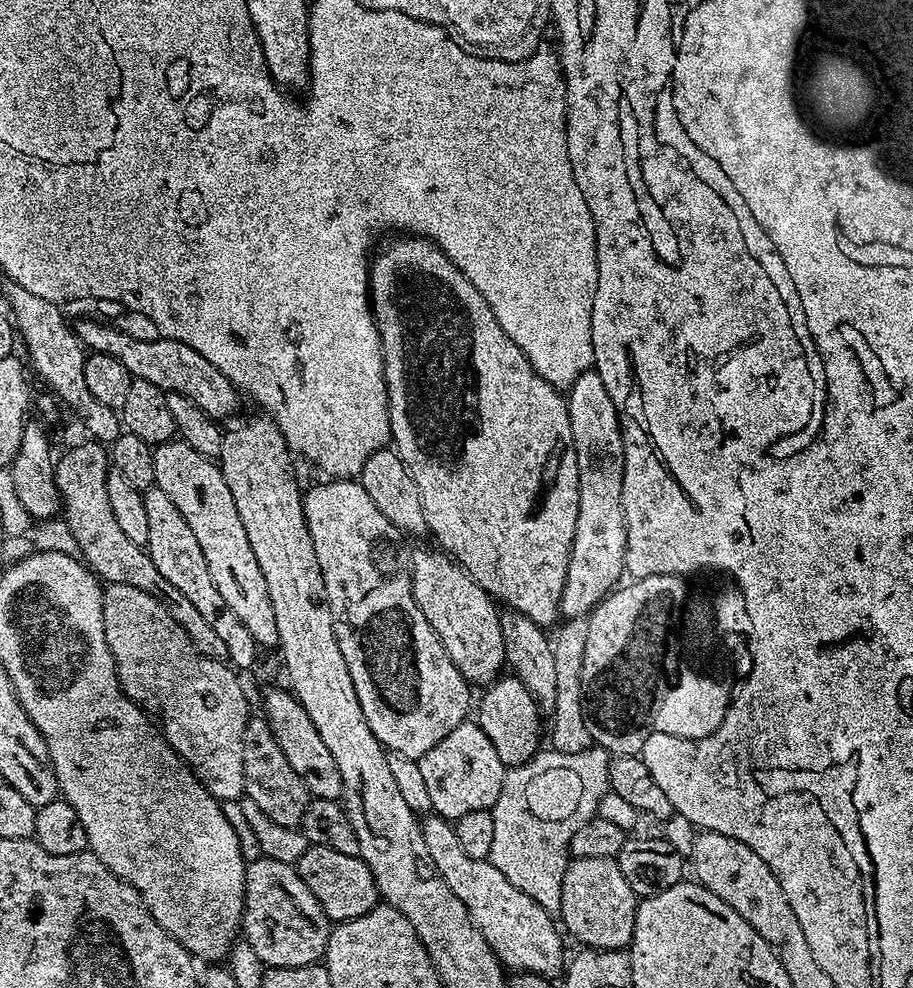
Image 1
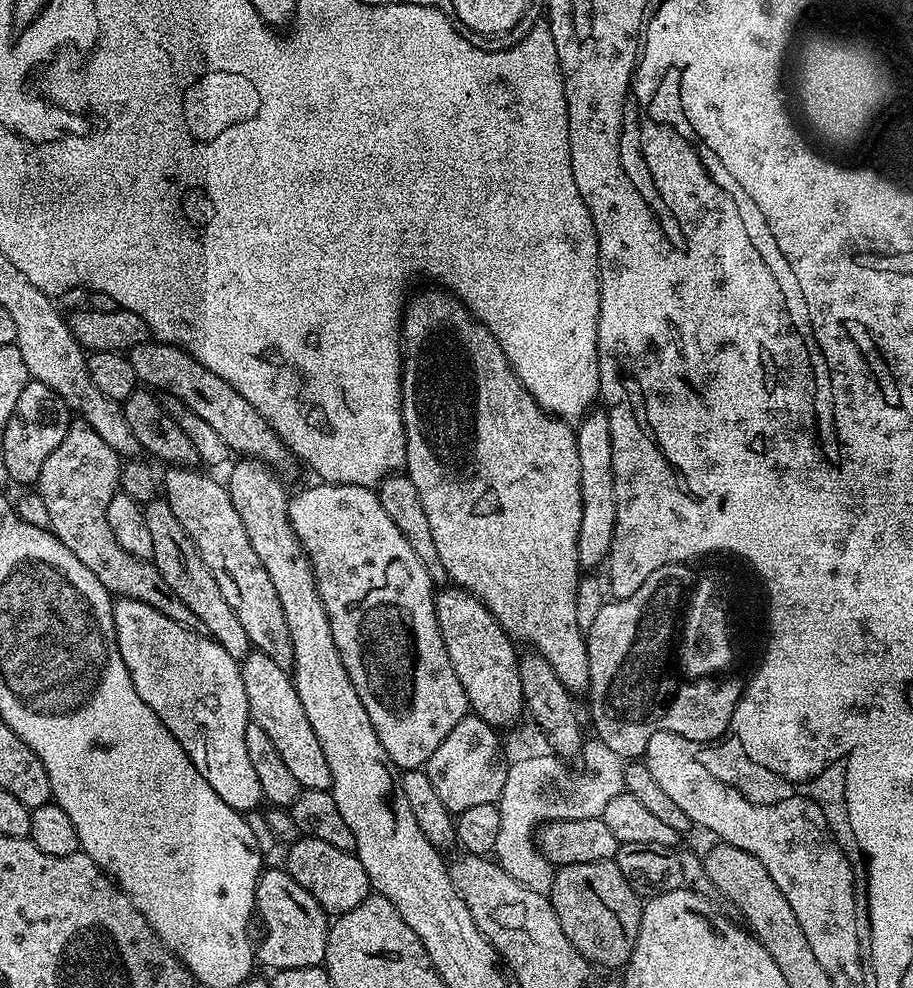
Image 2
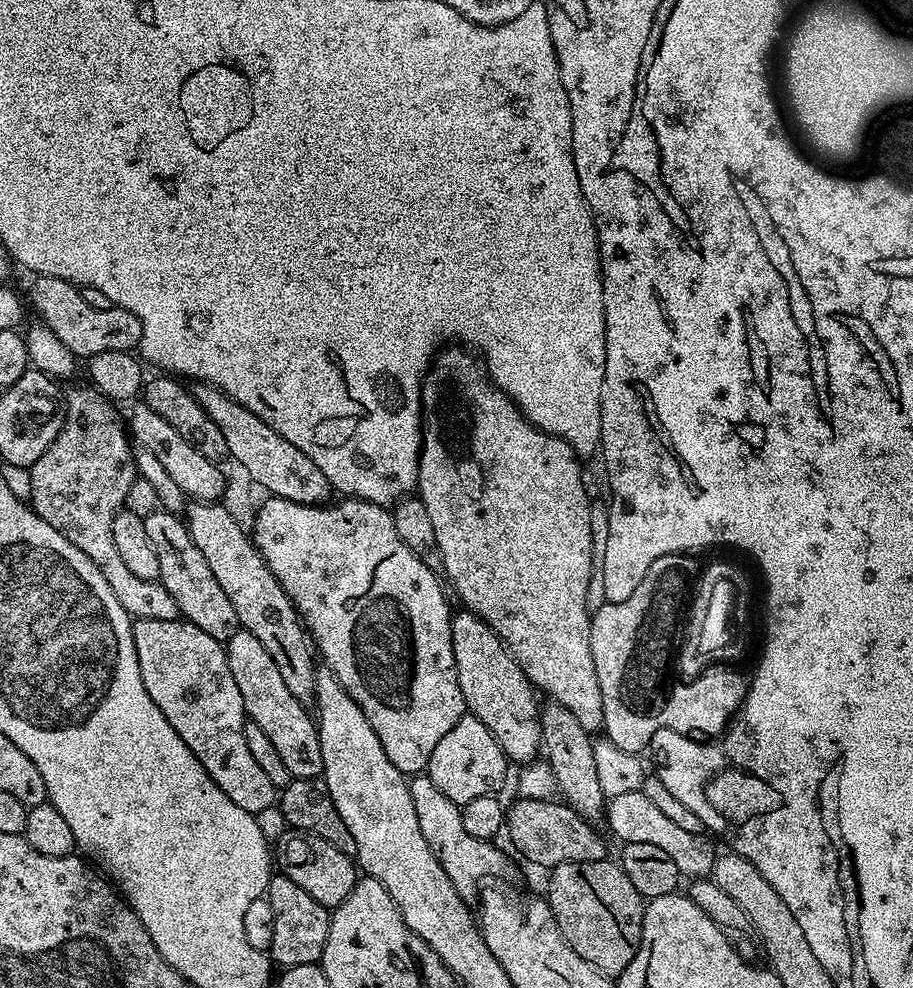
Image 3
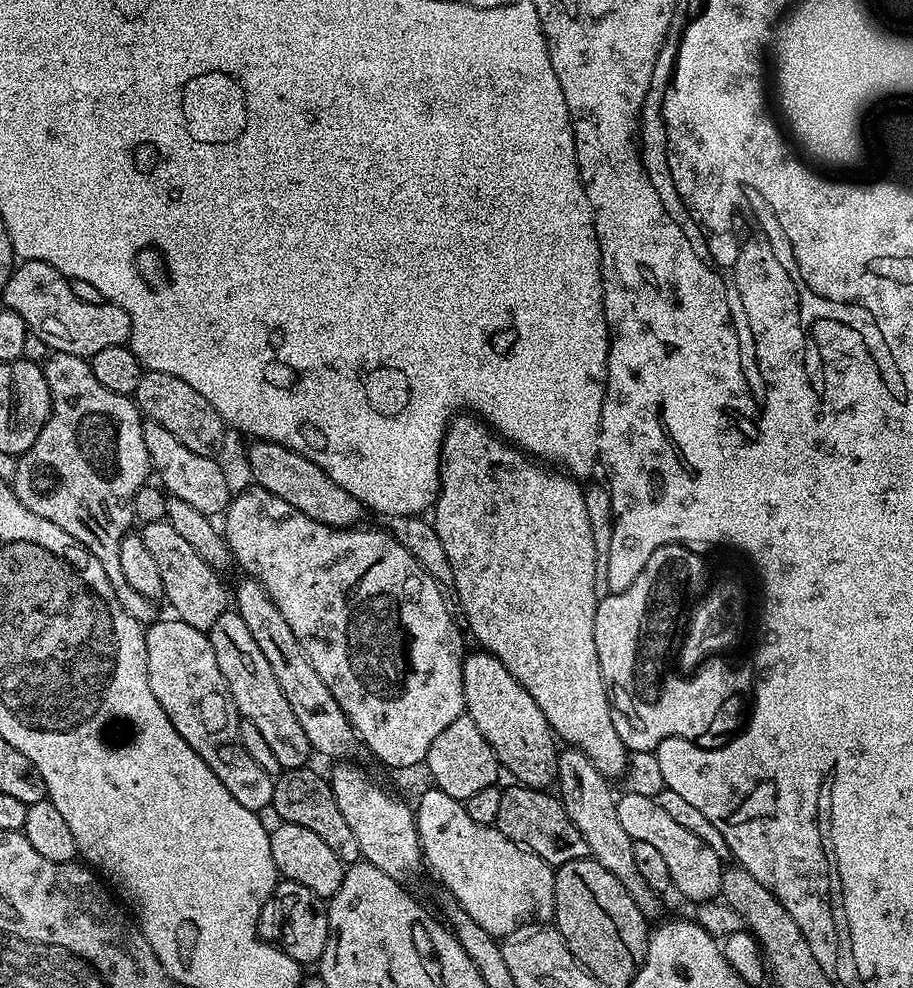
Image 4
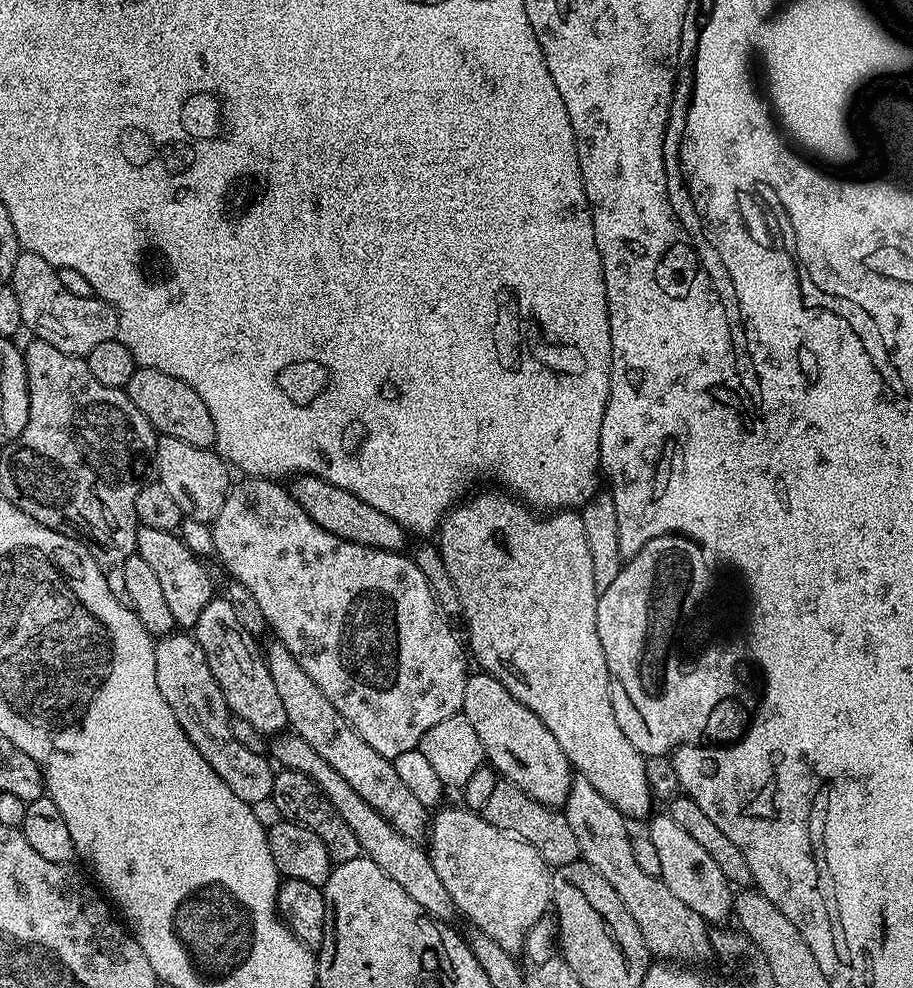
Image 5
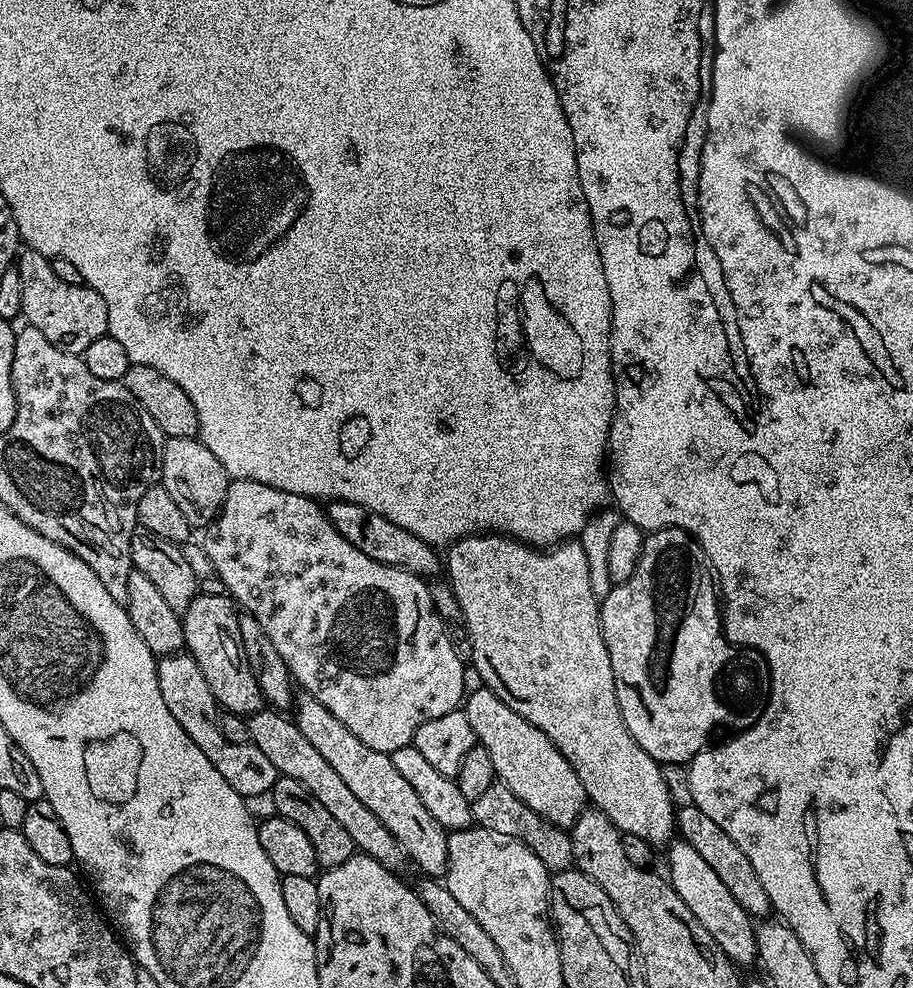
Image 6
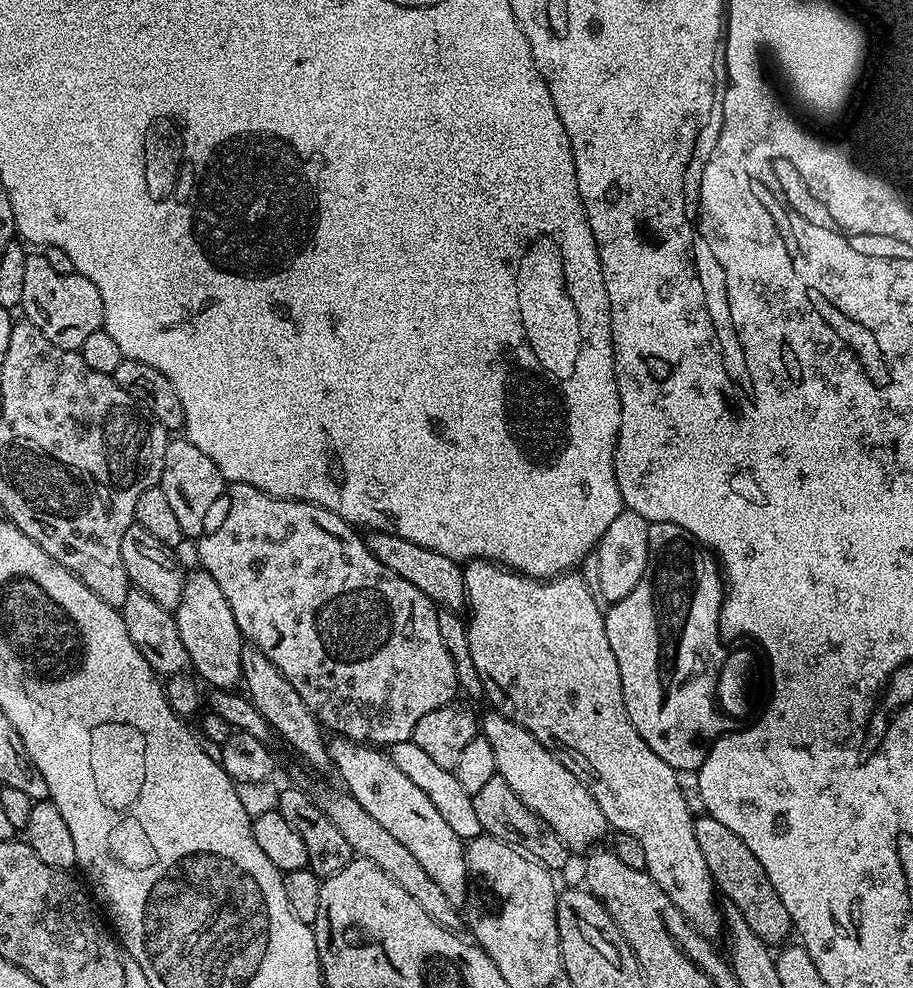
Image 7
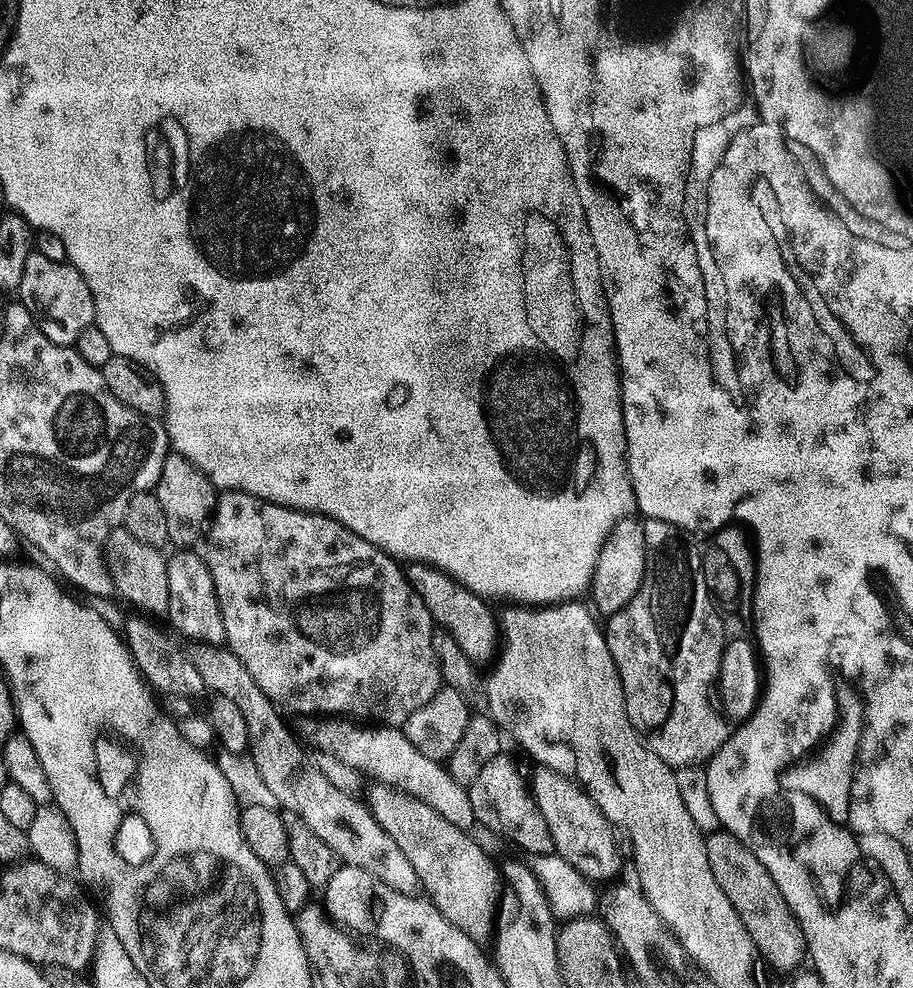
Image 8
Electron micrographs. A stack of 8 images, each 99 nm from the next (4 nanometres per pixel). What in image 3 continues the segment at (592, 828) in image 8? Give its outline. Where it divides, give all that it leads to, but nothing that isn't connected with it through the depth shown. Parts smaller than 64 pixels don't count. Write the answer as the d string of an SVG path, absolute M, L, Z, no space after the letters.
M460 610L453 615L452 618L452 645L454 646L454 662L456 663L456 673L458 674L458 686L462 690L462 698L464 699L464 707L471 715L477 716L486 726L486 730L490 730L490 734L494 734L494 738L498 742L498 746L503 750L509 761L524 760L520 762L532 762L537 759L538 753L541 751L540 743L540 710L541 705L536 704L537 689L526 678L526 674L518 666L518 662L514 662L514 658L504 643L494 634L494 630L486 622L482 622L482 618L478 618L474 613L467 610Z

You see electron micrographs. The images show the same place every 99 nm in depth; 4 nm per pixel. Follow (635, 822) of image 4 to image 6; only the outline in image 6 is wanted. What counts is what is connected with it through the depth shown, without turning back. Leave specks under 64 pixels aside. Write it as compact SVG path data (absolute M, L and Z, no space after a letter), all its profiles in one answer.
M683 838L675 839L668 847L668 881L686 906L693 911L703 929L718 943L721 952L737 967L748 966L757 961L756 926L753 917L743 910L734 896L722 883L698 850Z

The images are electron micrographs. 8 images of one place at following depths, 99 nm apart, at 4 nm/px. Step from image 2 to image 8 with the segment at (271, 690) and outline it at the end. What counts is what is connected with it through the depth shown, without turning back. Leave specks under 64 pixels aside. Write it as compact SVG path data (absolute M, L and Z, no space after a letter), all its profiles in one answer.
M176 550L173 556L167 557L166 578L170 585L170 606L166 613L169 620L188 640L196 640L200 646L220 646L225 643L222 610L218 606L218 594L214 590L214 578L210 578L210 570L206 566L203 555L196 550Z

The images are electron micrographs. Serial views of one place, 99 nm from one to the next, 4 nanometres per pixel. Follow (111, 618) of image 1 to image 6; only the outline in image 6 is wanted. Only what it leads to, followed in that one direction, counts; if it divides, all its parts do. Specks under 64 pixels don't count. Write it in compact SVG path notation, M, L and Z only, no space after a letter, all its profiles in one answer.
M179 652L175 656L161 657L157 663L156 672L159 678L159 688L162 690L162 698L165 699L170 714L174 715L178 724L186 730L186 734L189 734L191 741L200 750L211 754L218 774L222 774L222 778L226 778L226 782L230 782L230 786L234 786L236 793L248 798L271 791L278 775L273 764L251 742L247 744L226 742L219 724L219 705L210 692L202 670L191 656Z

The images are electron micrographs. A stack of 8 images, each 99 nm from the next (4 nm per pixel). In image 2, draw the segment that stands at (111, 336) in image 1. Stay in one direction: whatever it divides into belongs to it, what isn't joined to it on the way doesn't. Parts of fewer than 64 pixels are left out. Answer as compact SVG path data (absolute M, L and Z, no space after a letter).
M149 342L134 346L127 353L127 358L130 366L134 366L134 374L141 385L160 394L177 396L182 403L190 406L190 410L194 410L194 414L198 414L198 418L202 418L210 426L214 426L214 430L221 436L222 442L226 442L229 453L240 458L260 460L280 474L284 474L284 471L294 464L292 451L280 441L278 434L266 422L266 418L262 418L262 414L258 414L258 410L254 410L254 406L250 406L250 402L246 402L246 398L242 398L242 394L238 394L238 390L234 390L234 386L230 386L230 382L226 382L226 378L218 378L218 374L206 370L206 366L202 366L202 362L198 362L186 350L182 350L176 344Z

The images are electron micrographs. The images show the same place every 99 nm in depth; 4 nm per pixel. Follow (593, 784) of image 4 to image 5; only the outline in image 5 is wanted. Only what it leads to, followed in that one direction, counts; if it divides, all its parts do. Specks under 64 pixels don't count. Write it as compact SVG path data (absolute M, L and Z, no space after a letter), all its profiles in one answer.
M583 778L573 779L570 794L562 805L570 830L578 837L580 859L586 861L622 898L626 910L642 930L649 953L664 962L696 962L713 955L710 928L706 921L672 894L660 876L646 874L634 862L633 833L628 832L629 821L602 794Z

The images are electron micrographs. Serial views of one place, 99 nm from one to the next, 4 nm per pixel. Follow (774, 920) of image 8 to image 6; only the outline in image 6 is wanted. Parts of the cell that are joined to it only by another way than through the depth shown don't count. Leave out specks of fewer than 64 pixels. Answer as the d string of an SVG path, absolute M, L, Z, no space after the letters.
M681 804L677 807L676 832L687 840L690 846L698 850L711 869L722 878L723 885L730 890L735 901L751 917L759 918L759 916L773 911L766 890L762 890L762 881L759 880L758 874L754 874L754 866L750 866L750 858L746 858L746 854L742 854L738 842L734 842L734 838L730 838L730 834L726 834L726 830L722 830L722 826L718 826L718 822L706 818L706 814L702 814L702 810L696 804Z

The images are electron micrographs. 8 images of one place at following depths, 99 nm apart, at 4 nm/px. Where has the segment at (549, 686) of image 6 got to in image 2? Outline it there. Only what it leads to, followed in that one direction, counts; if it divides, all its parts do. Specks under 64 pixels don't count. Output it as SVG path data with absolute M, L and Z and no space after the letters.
M428 286L425 292L420 292L416 297L409 299L404 305L404 315L400 325L400 347L402 349L402 371L400 374L400 397L402 398L402 418L404 419L404 433L406 434L406 462L404 468L406 474L410 478L410 482L414 482L414 486L418 486L418 494L422 498L422 506L426 509L426 518L430 521L430 535L434 537L434 547L438 550L438 558L442 558L442 566L446 570L449 581L457 588L464 588L470 594L474 594L486 606L486 610L490 610L490 614L502 626L502 630L511 636L513 641L519 642L521 645L527 646L529 649L538 651L542 654L542 658L546 658L546 662L550 662L550 666L554 666L554 674L558 674L558 678L573 694L587 693L588 683L590 682L590 662L588 661L588 642L586 632L579 628L577 621L578 606L576 605L576 595L578 594L579 582L582 577L582 569L580 559L578 558L578 530L582 526L582 486L580 485L580 471L578 470L578 442L573 425L566 420L560 420L557 416L547 412L542 406L538 406L538 402L526 390L526 386L522 386L522 382L514 374L514 370L510 366L510 362L506 358L506 354L502 354L502 346L498 342L498 338L494 338L494 334L490 334L490 330L481 320L477 320L472 315L471 310L463 304L463 302L451 292L441 290L436 286Z

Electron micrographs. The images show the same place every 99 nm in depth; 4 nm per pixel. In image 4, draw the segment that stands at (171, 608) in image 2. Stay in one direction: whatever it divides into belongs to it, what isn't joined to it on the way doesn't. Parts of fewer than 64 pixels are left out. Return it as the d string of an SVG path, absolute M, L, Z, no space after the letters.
M52 352L49 357L48 361L43 361L42 367L46 386L50 386L52 413L46 426L42 426L42 434L34 438L34 446L15 457L16 469L10 481L12 489L26 510L34 510L38 518L46 518L46 522L62 526L70 538L74 538L90 554L94 554L98 562L102 562L102 570L106 570L106 578L110 586L114 586L114 594L122 610L126 610L130 618L134 618L141 626L155 624L158 619L157 601L138 594L138 590L126 582L118 555L122 538L129 535L131 528L128 527L134 524L134 494L138 494L138 490L143 484L149 483L153 475L150 454L146 450L142 413L129 397L106 390L106 386L94 378L94 370L85 357L65 352Z

